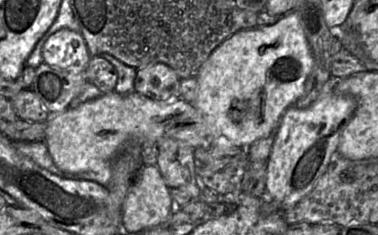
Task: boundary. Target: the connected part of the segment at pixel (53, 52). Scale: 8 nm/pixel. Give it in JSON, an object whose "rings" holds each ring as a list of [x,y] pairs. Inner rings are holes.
{"rings":[[[67,28],[53,33],[42,47],[43,61],[69,72],[85,72],[91,55],[81,32]]]}

